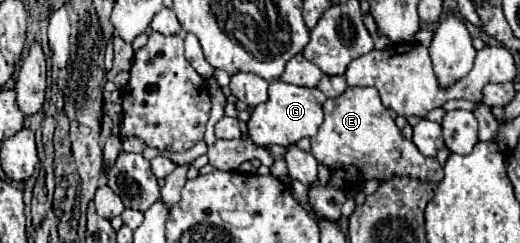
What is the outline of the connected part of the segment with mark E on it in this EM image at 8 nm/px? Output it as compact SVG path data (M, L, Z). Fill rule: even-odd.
M347 87L343 95L327 99L323 111L325 121L319 127L319 133L311 137L311 155L319 165L325 165L331 171L329 187L347 191L359 183L373 179L385 183L393 177L411 177L435 185L441 183L441 163L435 157L421 155L415 143L403 137L375 87Z

